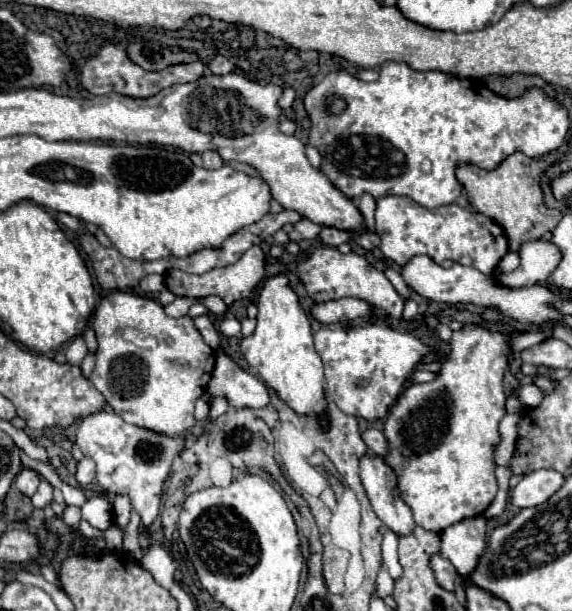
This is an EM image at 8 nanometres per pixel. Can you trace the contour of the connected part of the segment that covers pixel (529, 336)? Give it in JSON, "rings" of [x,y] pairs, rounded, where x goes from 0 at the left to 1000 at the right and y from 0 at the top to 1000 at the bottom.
{"rings":[[[946,537],[946,540],[914,543],[914,547],[900,550],[900,553],[893,553],[893,570],[904,573],[904,576],[911,576],[911,573],[918,573],[918,570],[925,570],[925,566],[935,566],[935,563],[942,563],[942,560],[949,560],[949,556],[956,556],[956,553],[963,553],[963,537]]]}

